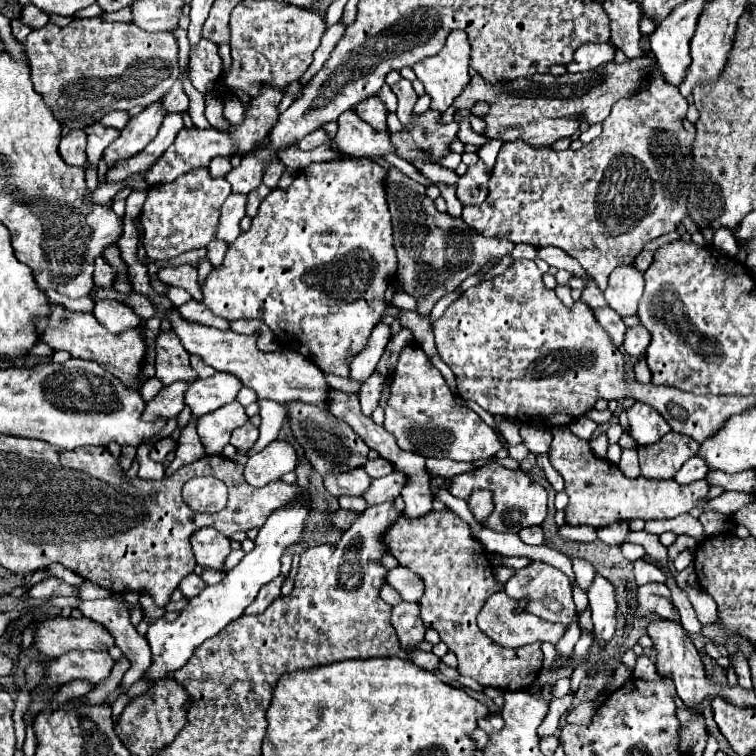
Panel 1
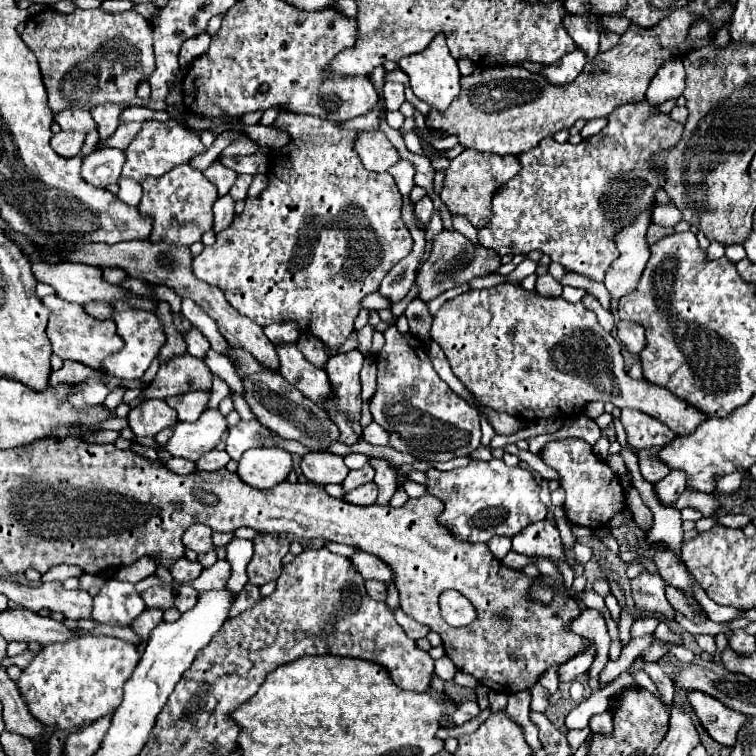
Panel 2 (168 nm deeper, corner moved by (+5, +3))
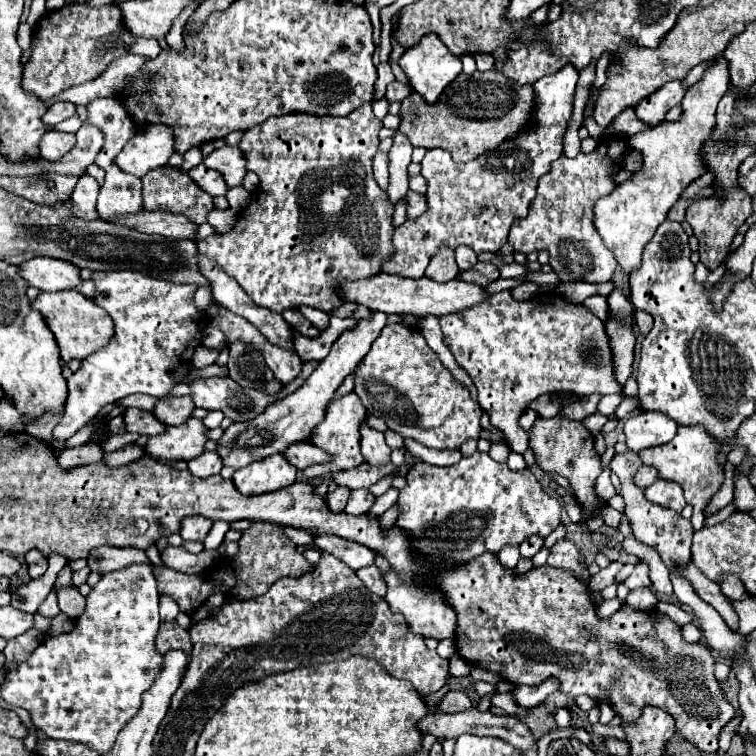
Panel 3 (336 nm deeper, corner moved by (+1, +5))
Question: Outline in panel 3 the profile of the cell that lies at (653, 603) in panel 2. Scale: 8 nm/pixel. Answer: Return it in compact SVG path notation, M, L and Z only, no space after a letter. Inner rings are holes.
M645 562L635 564L635 570L633 570L633 574L625 580L625 586L627 586L629 590L635 590L635 588L651 588L649 566L647 566Z

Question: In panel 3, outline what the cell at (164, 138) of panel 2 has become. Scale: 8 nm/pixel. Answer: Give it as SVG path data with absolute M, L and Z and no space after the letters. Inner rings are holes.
M143 126L117 154L115 162L121 170L143 178L149 170L165 166L175 152L175 138L169 126Z

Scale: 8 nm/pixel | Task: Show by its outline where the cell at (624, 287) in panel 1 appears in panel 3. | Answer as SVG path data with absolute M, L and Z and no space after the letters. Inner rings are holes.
M719 58L711 68L707 68L703 78L687 90L681 102L681 120L663 122L629 138L629 146L643 154L643 168L595 204L595 228L601 234L605 246L615 254L625 276L641 266L641 256L649 238L653 238L657 226L665 222L669 208L677 202L685 186L705 174L699 152L703 140L715 126L717 102L723 98L729 86L729 68L725 64L725 58Z

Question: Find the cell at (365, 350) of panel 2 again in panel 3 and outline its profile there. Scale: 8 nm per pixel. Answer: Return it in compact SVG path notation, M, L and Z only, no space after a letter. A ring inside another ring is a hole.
M300 306L299 311L308 319L319 331L323 332L329 325L330 316L318 309L309 306Z

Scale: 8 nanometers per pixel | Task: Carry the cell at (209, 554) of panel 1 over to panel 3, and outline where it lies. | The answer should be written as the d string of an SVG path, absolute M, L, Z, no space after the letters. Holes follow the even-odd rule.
M189 516L181 522L181 538L183 540L193 540L193 542L203 542L207 532L211 530L213 522L203 516Z

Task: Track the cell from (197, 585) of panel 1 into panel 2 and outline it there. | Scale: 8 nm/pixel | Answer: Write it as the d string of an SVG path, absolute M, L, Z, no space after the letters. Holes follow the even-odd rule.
M177 558L177 560L173 562L173 566L169 568L171 576L173 576L177 582L191 582L191 580L195 580L195 578L201 574L201 570L203 570L203 566L201 566L197 560L191 562L191 560L187 560L187 558Z

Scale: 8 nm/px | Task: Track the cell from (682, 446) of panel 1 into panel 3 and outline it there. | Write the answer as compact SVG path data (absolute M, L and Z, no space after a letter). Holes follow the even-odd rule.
M641 466L639 472L637 472L637 476L635 476L635 484L643 486L643 488L651 486L655 480L657 480L657 470L647 468L647 466Z

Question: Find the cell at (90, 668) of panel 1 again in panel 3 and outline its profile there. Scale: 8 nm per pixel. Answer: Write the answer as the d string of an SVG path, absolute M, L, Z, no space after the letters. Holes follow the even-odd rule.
M131 564L123 570L103 574L97 586L91 588L85 611L77 618L75 630L45 640L15 672L7 672L1 696L13 706L29 710L33 724L41 728L47 738L83 742L99 754L107 754L117 732L137 714L141 694L153 684L161 666L161 654L153 644L161 624L157 602L159 592L151 564Z

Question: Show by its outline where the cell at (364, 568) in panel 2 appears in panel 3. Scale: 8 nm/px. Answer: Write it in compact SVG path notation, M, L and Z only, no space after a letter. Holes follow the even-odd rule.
M315 534L315 544L323 550L333 554L335 558L339 558L341 562L345 562L349 568L359 570L361 566L371 566L377 558L377 554L361 544L343 540L343 538L335 538L331 534Z

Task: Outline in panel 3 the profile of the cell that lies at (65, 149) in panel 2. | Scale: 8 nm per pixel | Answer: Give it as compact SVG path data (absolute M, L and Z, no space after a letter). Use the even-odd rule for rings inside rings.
M45 132L39 148L41 148L41 158L45 160L61 160L71 148L75 146L75 134L67 132Z

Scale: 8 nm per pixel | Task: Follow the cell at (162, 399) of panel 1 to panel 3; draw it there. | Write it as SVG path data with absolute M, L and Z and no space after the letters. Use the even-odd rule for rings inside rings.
M127 408L127 412L123 414L127 432L137 432L137 434L145 434L145 436L157 436L161 432L165 432L165 424L157 422L157 418L153 418L153 412L147 410L139 410L139 408Z

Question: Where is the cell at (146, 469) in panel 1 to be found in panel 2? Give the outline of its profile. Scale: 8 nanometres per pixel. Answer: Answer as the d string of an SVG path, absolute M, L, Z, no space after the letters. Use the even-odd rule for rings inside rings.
M171 458L167 462L167 468L171 472L177 472L177 474L191 474L191 472L195 472L195 464L189 462L189 460L183 460L183 458Z

